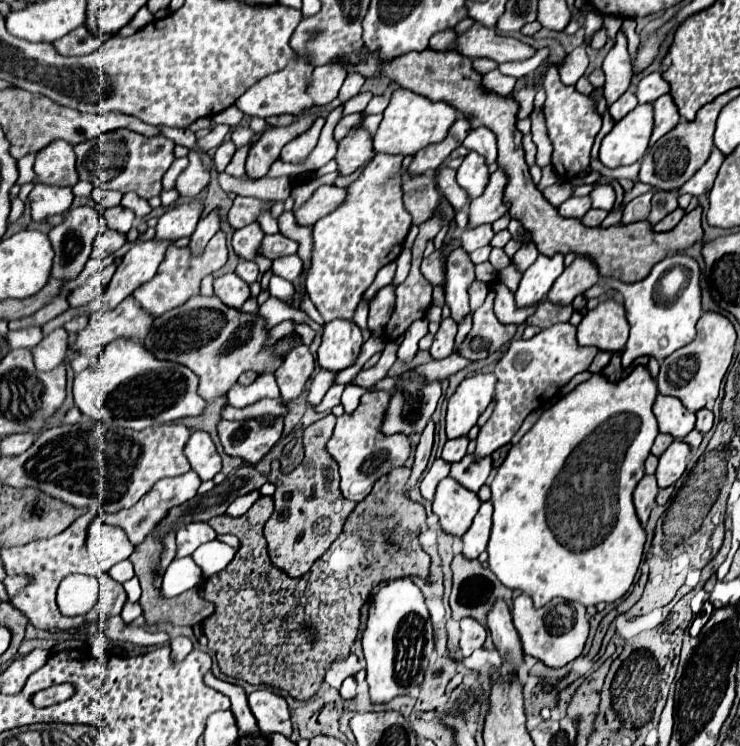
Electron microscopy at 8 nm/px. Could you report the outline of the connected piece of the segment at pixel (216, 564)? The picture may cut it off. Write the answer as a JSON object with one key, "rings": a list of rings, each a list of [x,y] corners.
{"rings":[[[210,541],[210,543],[204,543],[200,545],[192,559],[196,561],[196,565],[202,569],[202,575],[204,577],[210,577],[222,569],[226,569],[226,565],[234,559],[236,555],[236,549],[232,549],[230,545],[226,543],[220,543],[220,541]]]}

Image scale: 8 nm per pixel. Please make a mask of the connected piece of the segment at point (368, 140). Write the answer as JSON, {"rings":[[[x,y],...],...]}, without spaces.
{"rings":[[[362,113],[362,119],[348,131],[348,135],[344,139],[338,141],[338,151],[334,155],[334,161],[338,163],[338,173],[342,177],[348,177],[352,175],[354,171],[358,171],[360,167],[364,167],[374,151],[372,151],[372,137],[370,133],[362,127],[362,121],[364,121],[364,113]]]}

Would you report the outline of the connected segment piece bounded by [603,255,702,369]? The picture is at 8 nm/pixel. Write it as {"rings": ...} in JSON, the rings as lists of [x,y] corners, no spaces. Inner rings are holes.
{"rings":[[[670,255],[662,261],[658,261],[650,275],[638,283],[622,283],[622,281],[616,281],[613,278],[603,278],[603,281],[608,284],[612,289],[622,293],[624,297],[624,309],[626,309],[626,319],[630,323],[630,337],[628,337],[628,343],[624,347],[624,351],[620,353],[622,357],[622,367],[630,367],[630,363],[638,357],[654,357],[656,361],[662,361],[666,359],[672,351],[680,349],[682,345],[688,345],[694,337],[696,337],[696,321],[698,317],[702,315],[702,307],[700,307],[700,285],[698,285],[698,277],[700,277],[700,269],[698,269],[698,263],[692,259],[692,257],[686,257],[686,255]],[[674,265],[680,265],[684,269],[688,269],[690,277],[688,277],[688,285],[686,289],[682,291],[682,295],[670,305],[670,307],[664,307],[664,305],[658,305],[654,301],[654,287],[656,287],[656,281],[666,273],[670,271]]]}

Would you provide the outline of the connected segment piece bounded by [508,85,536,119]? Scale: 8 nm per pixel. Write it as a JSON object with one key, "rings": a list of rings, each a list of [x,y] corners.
{"rings":[[[530,85],[530,89],[524,87],[524,89],[512,91],[512,93],[508,95],[508,97],[512,97],[512,99],[518,103],[518,113],[516,113],[518,119],[524,119],[524,117],[528,117],[528,115],[532,113],[532,101],[534,101],[534,95],[536,95],[534,85]]]}

